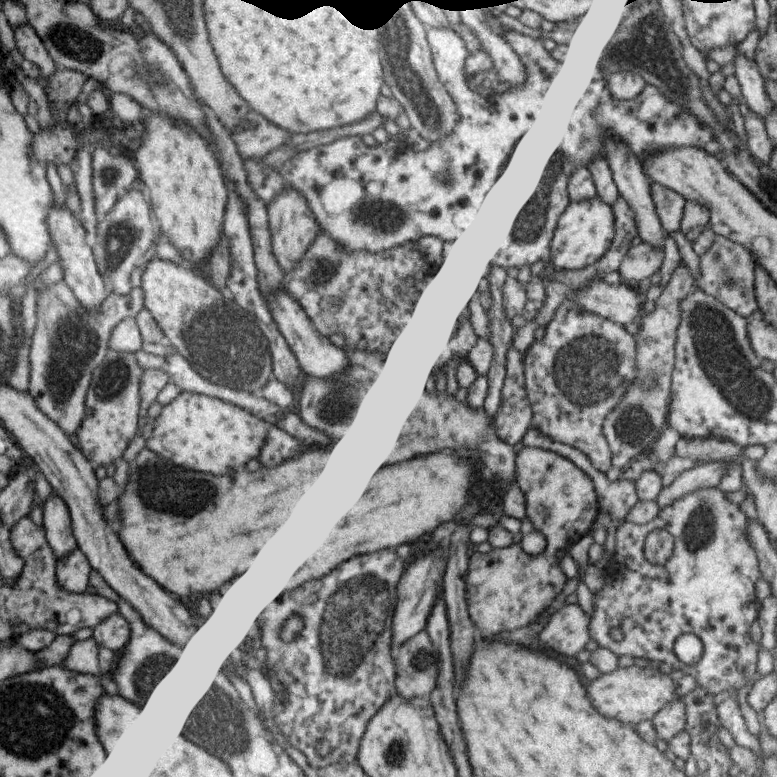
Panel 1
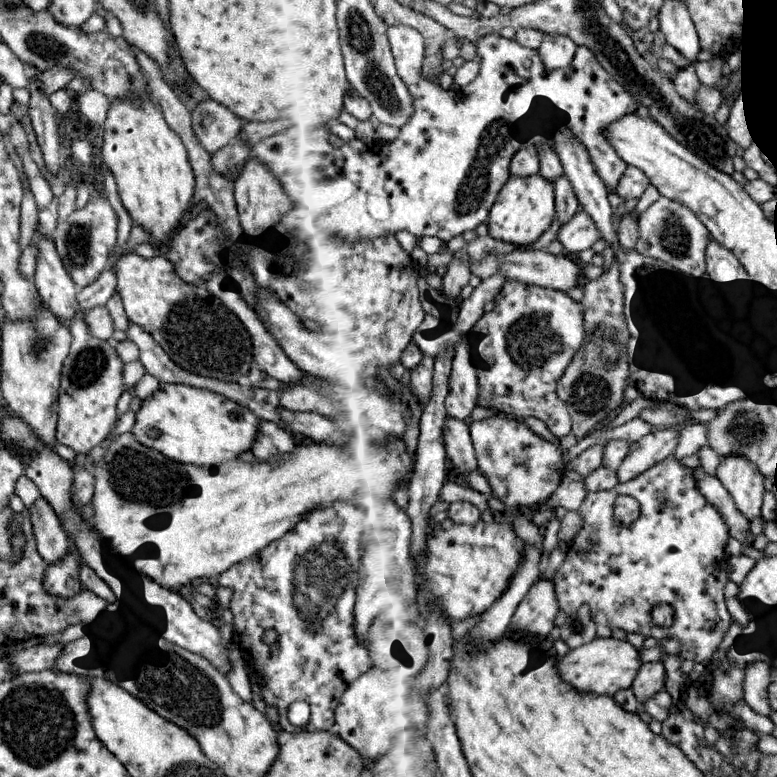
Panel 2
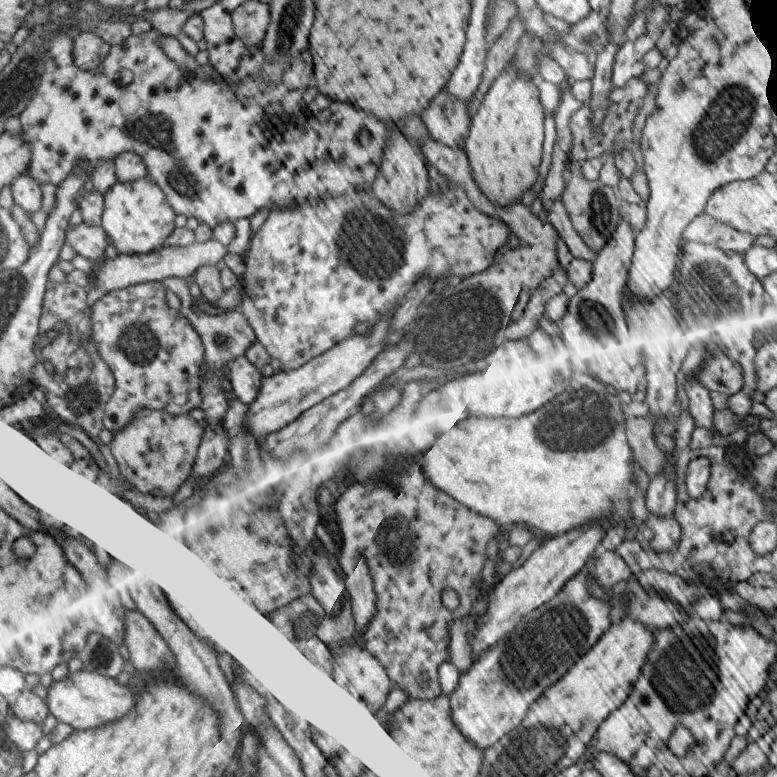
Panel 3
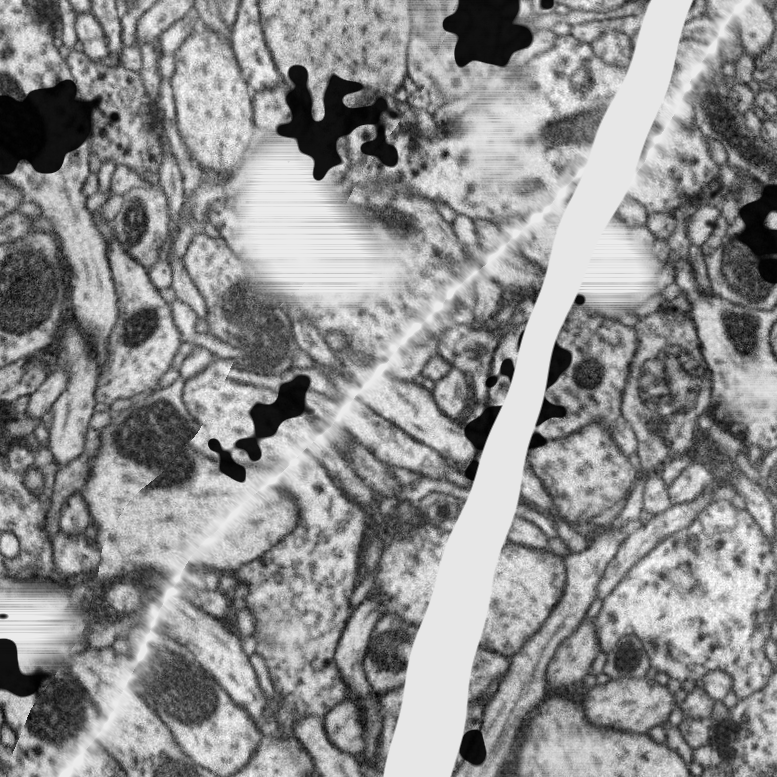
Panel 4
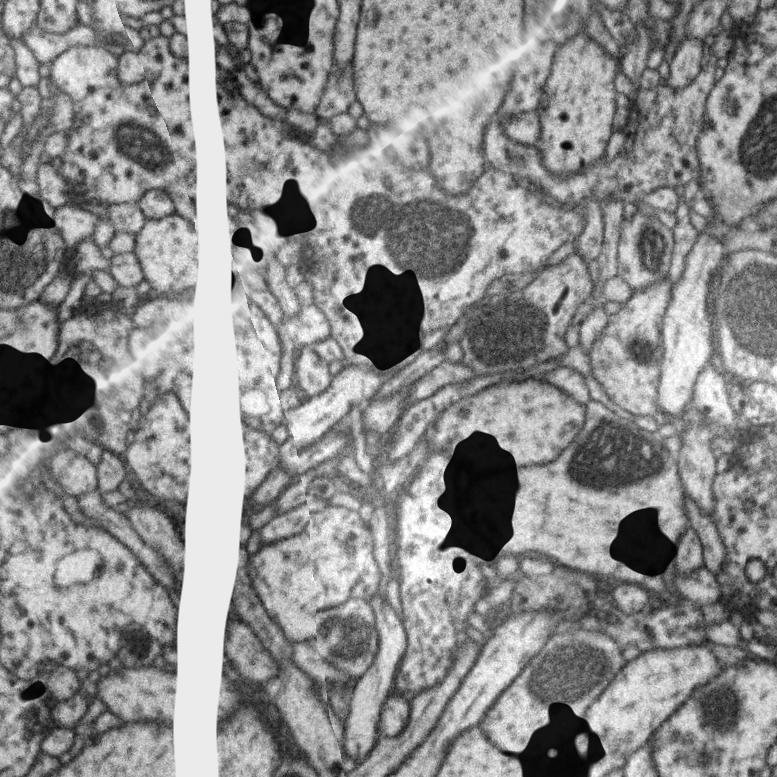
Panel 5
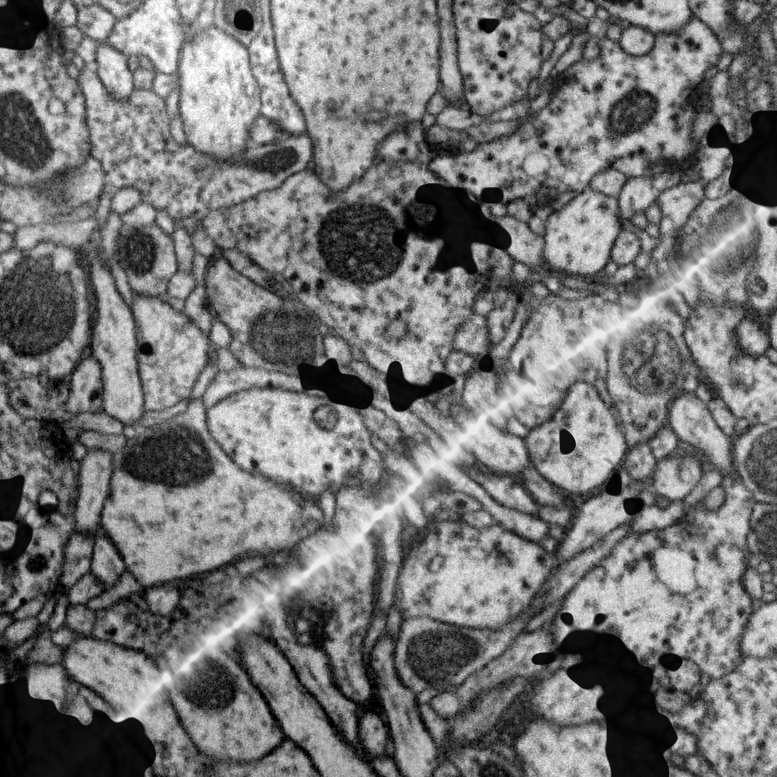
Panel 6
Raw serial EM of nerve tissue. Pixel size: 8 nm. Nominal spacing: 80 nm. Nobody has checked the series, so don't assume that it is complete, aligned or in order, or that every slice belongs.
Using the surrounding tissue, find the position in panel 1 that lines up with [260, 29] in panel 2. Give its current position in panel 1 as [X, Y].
[301, 44]

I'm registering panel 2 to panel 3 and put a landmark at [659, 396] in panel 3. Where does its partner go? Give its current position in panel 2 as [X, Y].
[49, 450]

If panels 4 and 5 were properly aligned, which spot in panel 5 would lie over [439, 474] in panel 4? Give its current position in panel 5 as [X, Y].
[322, 453]

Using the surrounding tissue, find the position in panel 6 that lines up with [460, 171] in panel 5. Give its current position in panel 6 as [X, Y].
[336, 175]

